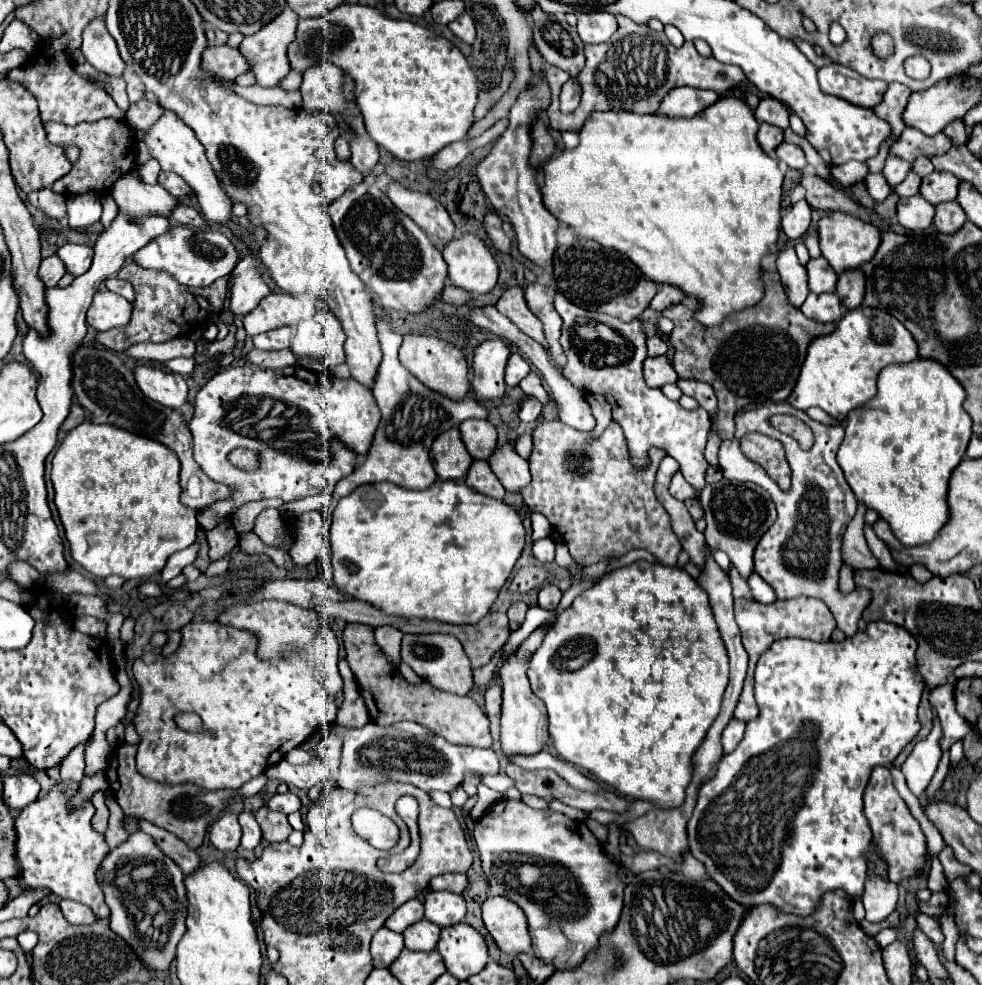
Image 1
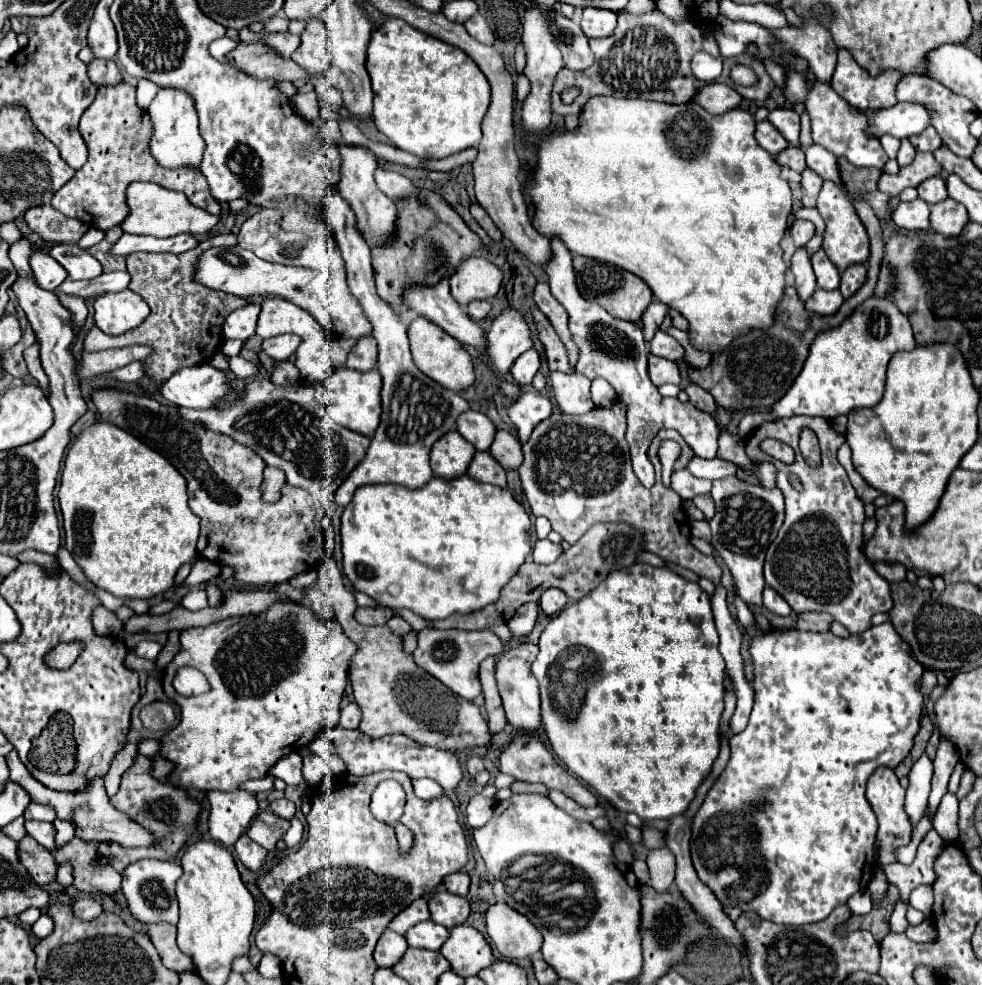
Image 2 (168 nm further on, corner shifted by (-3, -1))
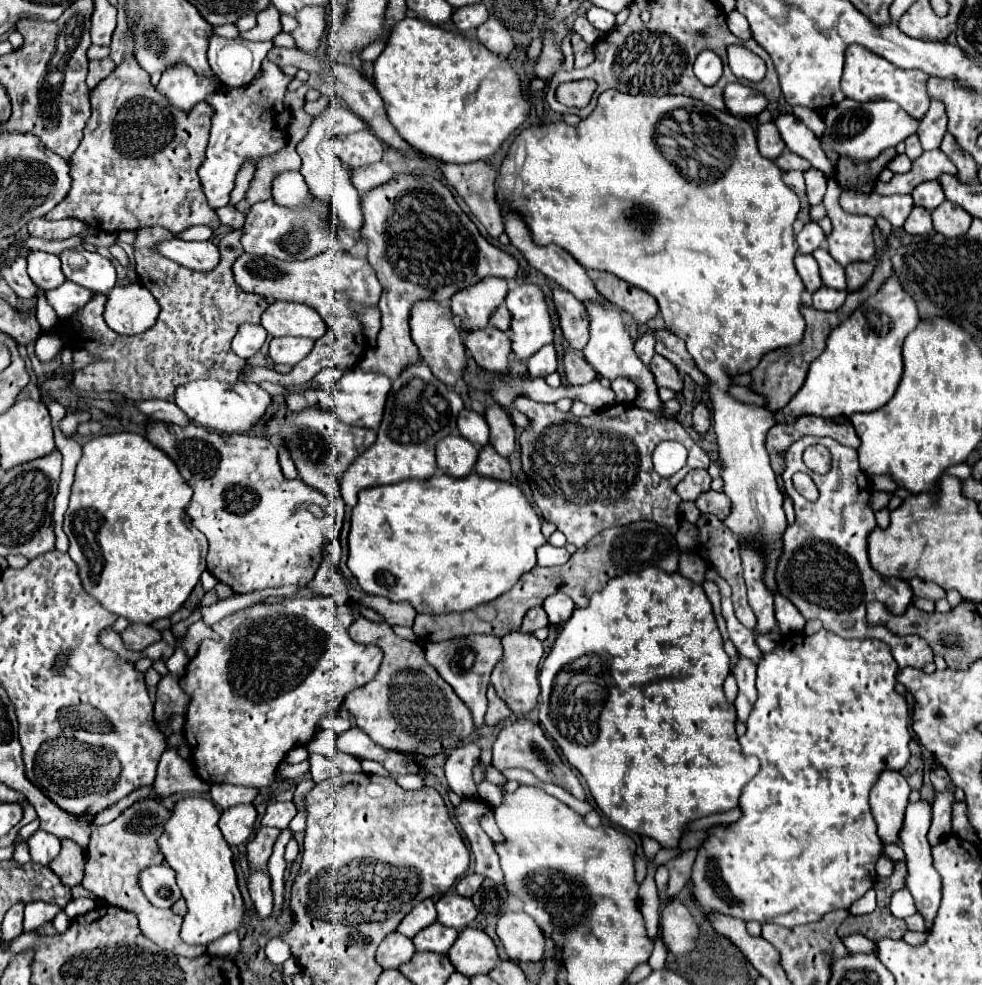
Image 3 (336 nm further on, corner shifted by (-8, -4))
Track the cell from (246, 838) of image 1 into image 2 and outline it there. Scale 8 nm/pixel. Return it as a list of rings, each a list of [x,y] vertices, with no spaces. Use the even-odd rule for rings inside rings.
[[[245,833],[235,843],[235,851],[237,851],[237,857],[243,861],[243,865],[251,871],[261,869],[267,857],[267,849],[263,849],[261,845],[255,845],[255,841],[251,841]]]

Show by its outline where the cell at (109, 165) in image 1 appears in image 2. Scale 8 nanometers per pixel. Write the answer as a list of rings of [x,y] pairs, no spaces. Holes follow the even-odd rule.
[[[119,83],[113,87],[99,87],[91,109],[87,109],[79,121],[79,133],[87,143],[89,159],[73,175],[73,179],[67,181],[67,185],[63,185],[63,189],[59,189],[59,193],[55,193],[55,197],[51,199],[51,205],[67,217],[75,217],[89,227],[97,227],[103,231],[121,225],[127,217],[125,189],[131,181],[151,181],[173,191],[183,191],[195,207],[201,207],[213,215],[221,211],[219,203],[211,197],[205,177],[199,171],[165,169],[151,157],[151,121],[149,115],[137,107],[135,89],[131,85]]]

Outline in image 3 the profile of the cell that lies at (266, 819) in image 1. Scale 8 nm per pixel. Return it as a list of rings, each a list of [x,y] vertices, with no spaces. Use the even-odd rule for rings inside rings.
[[[260,826],[256,830],[256,836],[252,842],[248,842],[246,852],[248,852],[248,866],[250,870],[260,870],[266,868],[268,858],[272,854],[274,842],[278,840],[280,830],[278,828],[268,828],[268,826]]]

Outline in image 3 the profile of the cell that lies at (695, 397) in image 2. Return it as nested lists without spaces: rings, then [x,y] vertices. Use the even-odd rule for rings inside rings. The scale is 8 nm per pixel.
[[[698,404],[698,406],[694,408],[692,420],[694,420],[694,430],[704,436],[704,434],[710,430],[710,410],[708,410],[708,406]]]

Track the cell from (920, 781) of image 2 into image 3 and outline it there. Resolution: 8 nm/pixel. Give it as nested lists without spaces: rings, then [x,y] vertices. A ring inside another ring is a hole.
[[[918,800],[916,804],[910,804],[906,808],[906,818],[900,830],[900,844],[904,848],[906,854],[906,866],[908,866],[908,876],[906,876],[906,888],[910,890],[918,912],[922,914],[928,930],[934,924],[938,906],[940,906],[940,896],[942,896],[942,880],[940,874],[936,872],[936,868],[932,866],[932,852],[930,852],[930,844],[926,840],[926,832],[930,828],[930,820],[932,820],[932,808],[928,806],[928,802]]]

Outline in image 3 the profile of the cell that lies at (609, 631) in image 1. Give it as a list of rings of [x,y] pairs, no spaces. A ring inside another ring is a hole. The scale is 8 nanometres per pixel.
[[[644,568],[642,572],[624,574],[618,578],[612,578],[602,592],[592,596],[590,604],[586,608],[576,608],[572,618],[562,626],[562,632],[558,634],[550,654],[542,662],[540,670],[540,688],[542,688],[542,702],[540,702],[540,724],[544,730],[558,742],[568,762],[584,776],[590,794],[596,802],[596,806],[602,810],[602,814],[614,824],[620,826],[632,834],[646,836],[656,840],[662,848],[676,848],[688,830],[688,824],[710,816],[716,812],[728,812],[738,806],[742,788],[756,776],[758,772],[758,758],[746,758],[740,752],[738,736],[734,730],[736,722],[736,710],[726,700],[722,684],[728,676],[728,654],[722,648],[722,636],[716,626],[712,604],[706,598],[702,586],[692,584],[688,578],[676,574],[660,572],[658,568]]]

